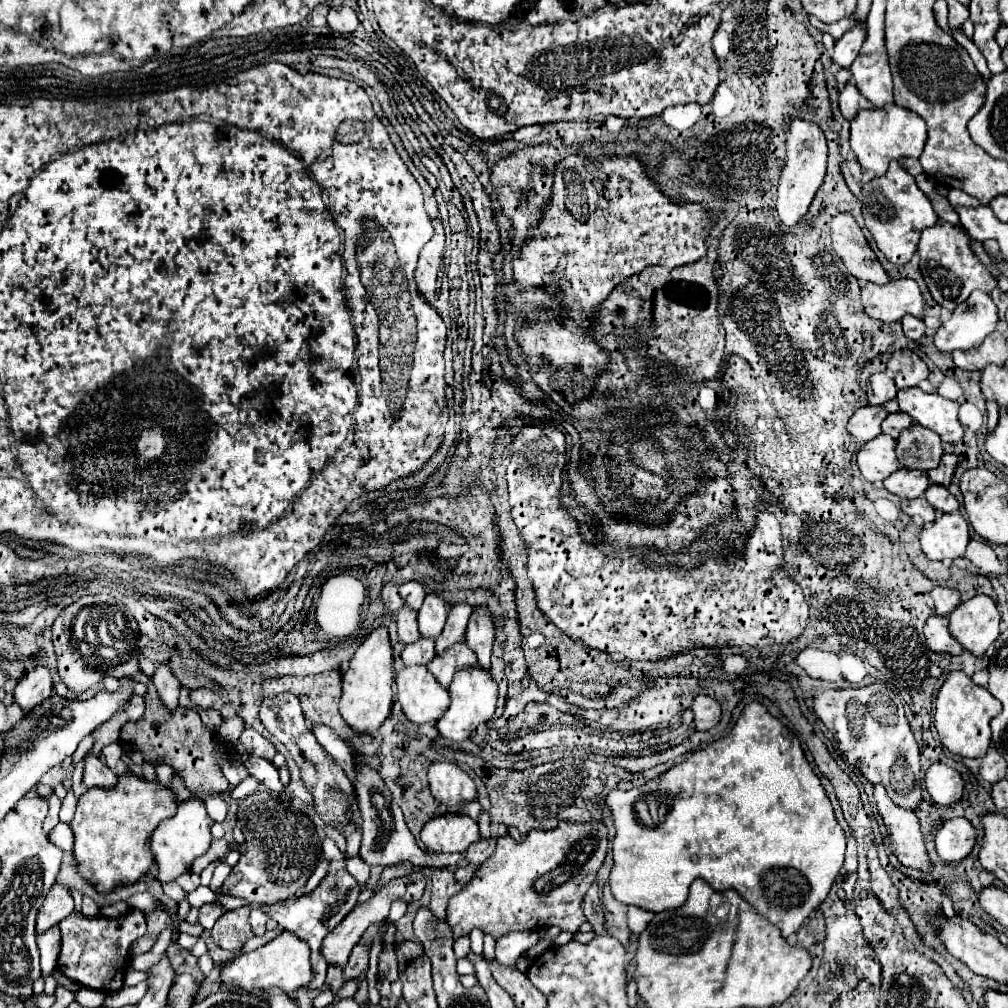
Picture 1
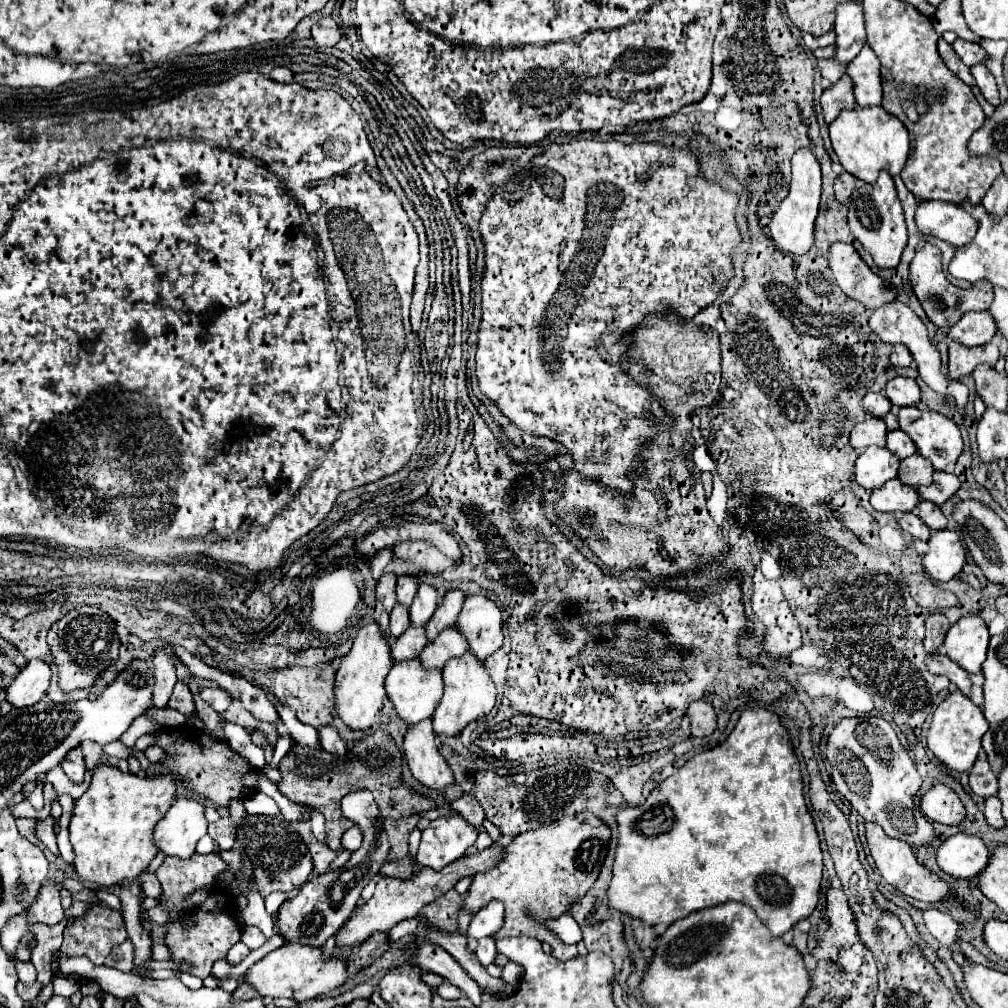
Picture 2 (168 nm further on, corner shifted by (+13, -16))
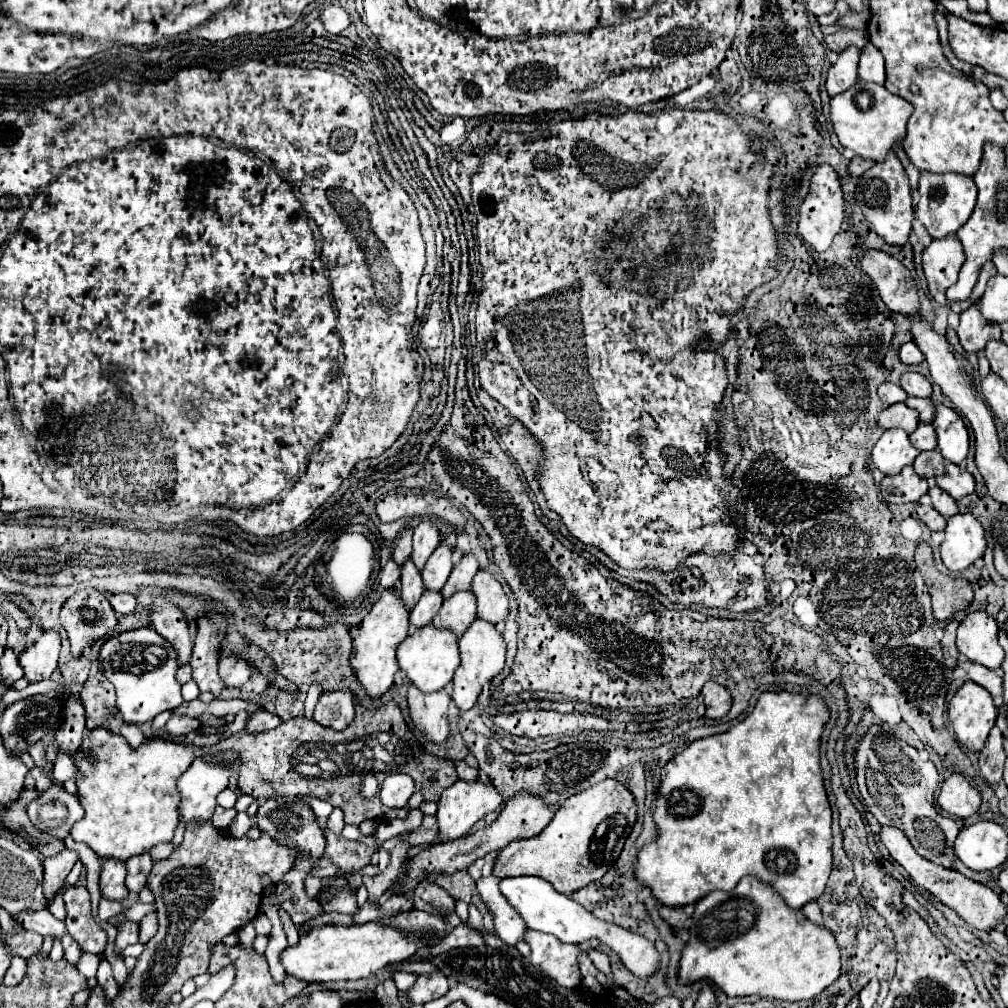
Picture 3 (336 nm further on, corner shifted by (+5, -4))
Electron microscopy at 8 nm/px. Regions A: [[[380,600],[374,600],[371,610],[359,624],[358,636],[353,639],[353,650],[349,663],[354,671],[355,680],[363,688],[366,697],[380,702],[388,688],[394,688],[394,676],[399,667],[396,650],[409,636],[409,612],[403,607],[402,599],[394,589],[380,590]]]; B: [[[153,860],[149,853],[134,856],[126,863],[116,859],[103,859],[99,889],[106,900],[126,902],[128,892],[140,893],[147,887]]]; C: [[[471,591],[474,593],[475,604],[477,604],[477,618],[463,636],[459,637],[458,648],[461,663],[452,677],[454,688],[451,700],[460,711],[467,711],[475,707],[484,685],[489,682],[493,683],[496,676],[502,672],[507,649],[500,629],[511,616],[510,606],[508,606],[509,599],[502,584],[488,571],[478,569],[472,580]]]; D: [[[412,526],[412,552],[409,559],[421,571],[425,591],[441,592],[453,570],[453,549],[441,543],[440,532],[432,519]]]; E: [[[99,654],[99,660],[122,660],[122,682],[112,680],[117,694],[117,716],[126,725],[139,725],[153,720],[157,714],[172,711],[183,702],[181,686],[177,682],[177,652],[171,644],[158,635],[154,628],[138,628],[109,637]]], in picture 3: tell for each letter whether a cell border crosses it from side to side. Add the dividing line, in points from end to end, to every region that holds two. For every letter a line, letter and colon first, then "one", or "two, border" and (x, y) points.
A: one
B: two, border (125, 863), (126, 875), (124, 883), (128, 891)
C: two, border (477, 618), (484, 619), (500, 628)
D: two, border (441, 543), (426, 560), (421, 570)
E: one

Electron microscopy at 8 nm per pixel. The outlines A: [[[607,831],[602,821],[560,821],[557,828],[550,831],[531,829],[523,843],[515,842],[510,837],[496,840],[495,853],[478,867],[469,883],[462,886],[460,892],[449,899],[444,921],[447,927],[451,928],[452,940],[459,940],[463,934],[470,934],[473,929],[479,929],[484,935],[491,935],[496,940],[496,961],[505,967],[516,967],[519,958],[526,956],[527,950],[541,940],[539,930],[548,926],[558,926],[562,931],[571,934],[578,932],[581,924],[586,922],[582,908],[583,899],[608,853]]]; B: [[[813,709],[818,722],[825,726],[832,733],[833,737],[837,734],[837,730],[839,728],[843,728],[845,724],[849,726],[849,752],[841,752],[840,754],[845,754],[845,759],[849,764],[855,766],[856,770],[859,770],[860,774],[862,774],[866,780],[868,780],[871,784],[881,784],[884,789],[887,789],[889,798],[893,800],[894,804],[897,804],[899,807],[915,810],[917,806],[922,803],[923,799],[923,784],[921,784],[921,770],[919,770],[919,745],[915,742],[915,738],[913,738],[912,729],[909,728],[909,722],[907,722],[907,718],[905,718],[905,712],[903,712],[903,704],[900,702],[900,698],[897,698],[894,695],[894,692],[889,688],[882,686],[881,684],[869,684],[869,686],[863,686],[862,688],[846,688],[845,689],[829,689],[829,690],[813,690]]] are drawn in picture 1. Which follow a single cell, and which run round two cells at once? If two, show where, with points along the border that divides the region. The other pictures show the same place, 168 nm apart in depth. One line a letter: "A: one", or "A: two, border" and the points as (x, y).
A: two, border (538, 931), (532, 929), (513, 931), (502, 935), (496, 940)
B: one

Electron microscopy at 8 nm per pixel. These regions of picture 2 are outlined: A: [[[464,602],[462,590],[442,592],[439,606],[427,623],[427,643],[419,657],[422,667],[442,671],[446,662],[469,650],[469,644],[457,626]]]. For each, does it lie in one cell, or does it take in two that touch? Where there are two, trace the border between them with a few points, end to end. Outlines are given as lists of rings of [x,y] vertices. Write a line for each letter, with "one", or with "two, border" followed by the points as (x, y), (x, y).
A: two, border (456, 624), (449, 624), (427, 641)

